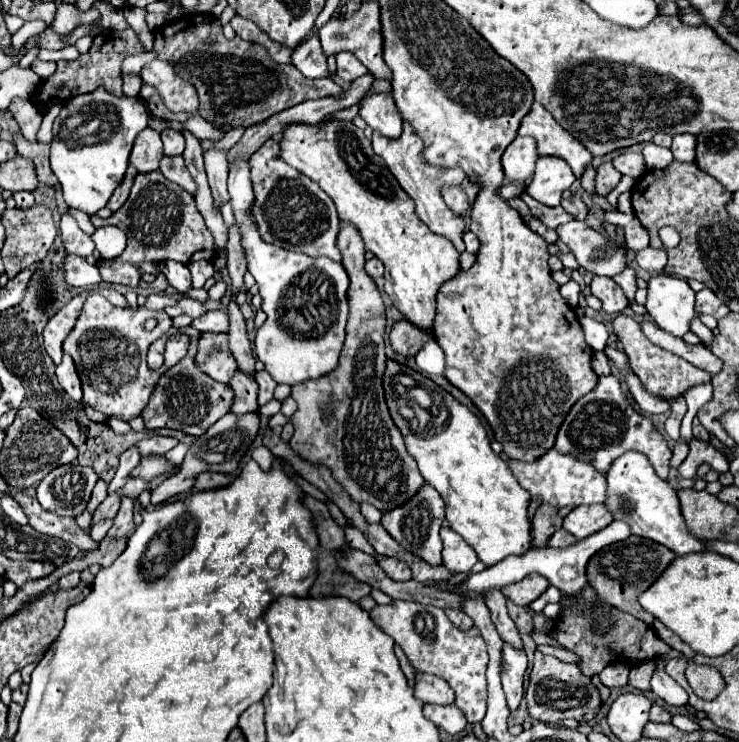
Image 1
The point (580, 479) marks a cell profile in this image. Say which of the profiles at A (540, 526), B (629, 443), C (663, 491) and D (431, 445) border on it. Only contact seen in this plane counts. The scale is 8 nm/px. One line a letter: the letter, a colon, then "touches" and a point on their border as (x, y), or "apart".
A: touches (552, 504)
B: touches (580, 460)
C: touches (606, 489)
D: touches (518, 480)

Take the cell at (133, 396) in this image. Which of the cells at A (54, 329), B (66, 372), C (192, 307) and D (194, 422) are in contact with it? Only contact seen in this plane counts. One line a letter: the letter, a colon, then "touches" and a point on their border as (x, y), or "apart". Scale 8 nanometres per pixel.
A: touches (74, 324)
B: touches (76, 372)
C: touches (167, 314)
D: touches (169, 368)

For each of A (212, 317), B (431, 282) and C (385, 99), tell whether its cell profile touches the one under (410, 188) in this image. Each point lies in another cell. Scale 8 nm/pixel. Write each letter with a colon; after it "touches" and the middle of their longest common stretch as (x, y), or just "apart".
A: apart
B: touches (412, 200)
C: touches (387, 136)

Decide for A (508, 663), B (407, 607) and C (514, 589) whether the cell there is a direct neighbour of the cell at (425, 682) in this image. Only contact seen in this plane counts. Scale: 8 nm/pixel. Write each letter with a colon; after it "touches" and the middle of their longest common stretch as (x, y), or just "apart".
A: apart
B: touches (442, 678)
C: apart

